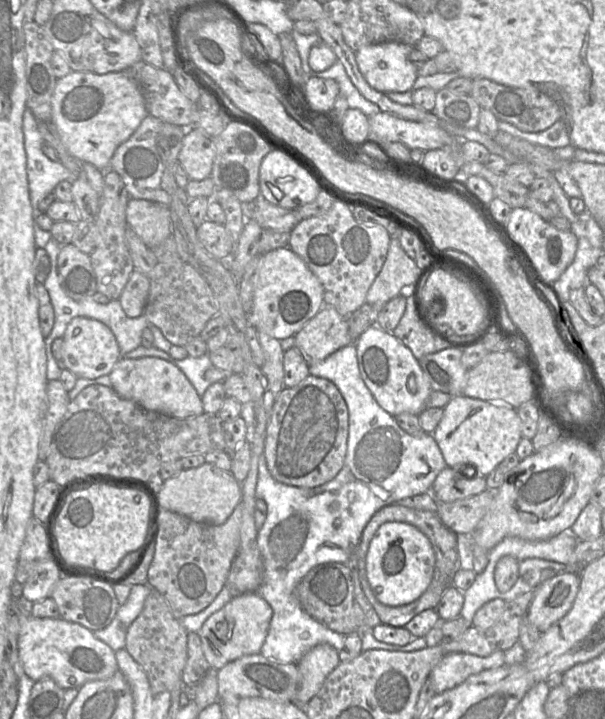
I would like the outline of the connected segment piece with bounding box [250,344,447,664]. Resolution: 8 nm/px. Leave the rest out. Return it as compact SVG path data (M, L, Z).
M349 344L347 346L344 346L338 349L337 351L335 351L334 353L332 353L331 355L329 355L324 360L314 365L311 365L309 367L309 375L326 378L330 380L332 383L334 383L336 387L339 389L348 408L348 414L349 414L348 443L347 443L347 452L346 452L344 465L340 470L340 472L337 474L337 476L333 480L314 488L299 488L299 487L294 487L278 482L269 473L264 454L262 454L259 457L258 477L257 477L255 494L256 494L256 498L261 498L266 502L267 511L266 511L266 520L263 526L261 527L261 529L258 530L256 544L263 559L264 571L263 571L263 581L259 589L257 590L257 592L250 592L250 593L259 594L271 606L273 611L267 636L259 653L262 654L264 657L280 664L298 663L298 661L303 657L303 655L307 651L309 651L314 646L321 643L330 644L337 651L342 649L342 647L344 646L345 635L332 631L326 626L322 625L321 623L313 619L310 615L308 615L300 606L298 600L295 597L295 588L298 585L298 583L303 579L303 577L312 568L320 564L346 563L349 560L351 554L355 552L355 548L359 543L363 529L365 528L366 524L377 510L379 510L380 508L386 505L391 505L405 498L430 492L437 475L447 467L447 464L443 458L440 448L438 447L438 444L436 443L432 434L423 433L421 436L418 437L408 434L407 432L405 432L399 427L399 425L397 424L397 422L395 421L392 415L390 415L388 412L386 412L384 409L382 409L379 406L373 394L368 389L368 387L366 386L365 382L361 377L358 361L357 361L355 344Z

